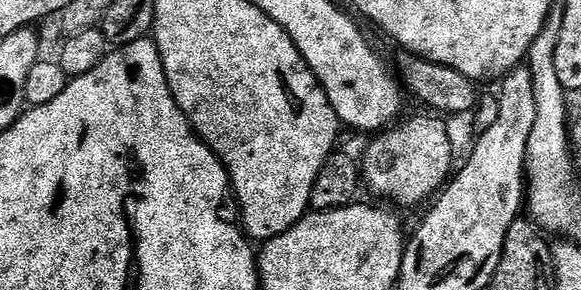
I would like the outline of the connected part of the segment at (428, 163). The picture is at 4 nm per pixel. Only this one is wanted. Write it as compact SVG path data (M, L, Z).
M426 116L430 118L410 118L399 121L397 124L381 131L377 136L369 139L370 147L366 155L360 158L360 169L365 185L370 185L374 194L379 194L387 203L398 206L418 206L421 202L429 203L445 187L452 177L454 166L454 146L450 143L450 134L441 117Z

